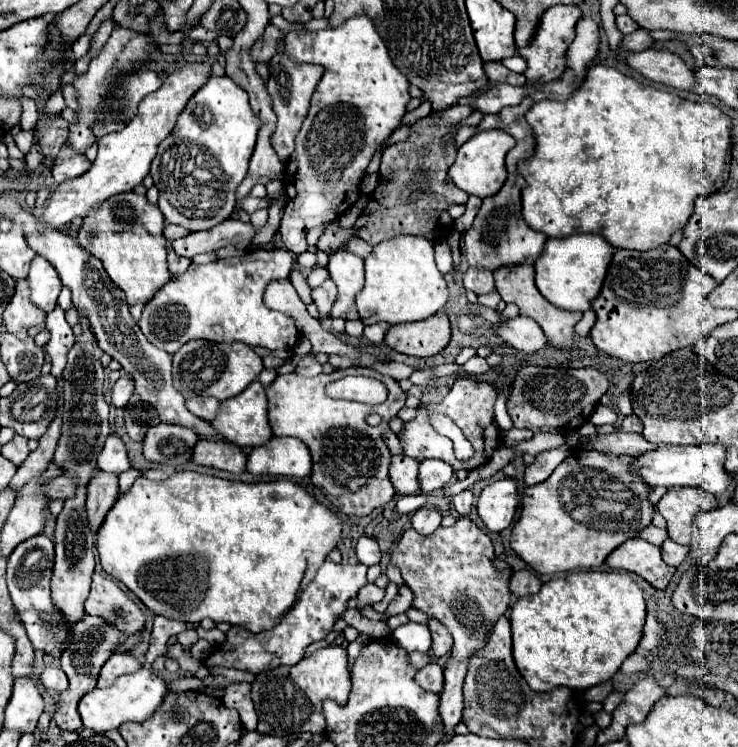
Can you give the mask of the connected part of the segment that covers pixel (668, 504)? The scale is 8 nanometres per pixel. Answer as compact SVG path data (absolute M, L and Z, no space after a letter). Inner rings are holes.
M695 487L669 489L657 503L657 511L667 521L669 537L679 545L691 545L691 529L695 515L719 507L715 495Z

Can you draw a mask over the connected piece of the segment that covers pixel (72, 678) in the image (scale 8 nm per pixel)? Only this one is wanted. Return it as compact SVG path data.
M85 615L73 627L67 649L61 655L61 669L65 671L65 675L69 679L69 687L67 687L67 691L61 693L61 703L53 713L53 721L59 725L59 729L67 729L67 731L81 729L81 717L79 717L79 711L77 711L77 703L81 701L83 695L91 693L97 687L99 671L105 665L105 661L115 653L115 649L119 645L123 645L127 651L131 651L141 643L141 639L143 639L143 629L129 635L129 633L119 631L113 623L107 623L105 619L99 619L95 615Z

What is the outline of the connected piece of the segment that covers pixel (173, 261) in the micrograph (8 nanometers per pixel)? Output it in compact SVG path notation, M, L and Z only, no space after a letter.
M173 249L169 251L169 271L171 271L173 275L183 275L189 265L191 265L191 259L181 257L181 255L175 255Z

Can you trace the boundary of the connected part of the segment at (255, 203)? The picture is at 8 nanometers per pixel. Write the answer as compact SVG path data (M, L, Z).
M245 197L243 199L243 209L251 215L253 211L257 211L257 209L263 209L263 207L267 207L269 205L269 201L267 199L255 199L255 197Z

